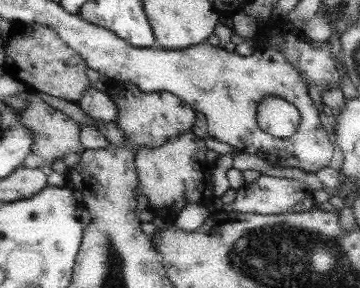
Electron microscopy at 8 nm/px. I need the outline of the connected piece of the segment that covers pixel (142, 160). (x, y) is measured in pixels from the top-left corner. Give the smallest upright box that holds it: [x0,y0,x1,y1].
[134,131,213,226]

